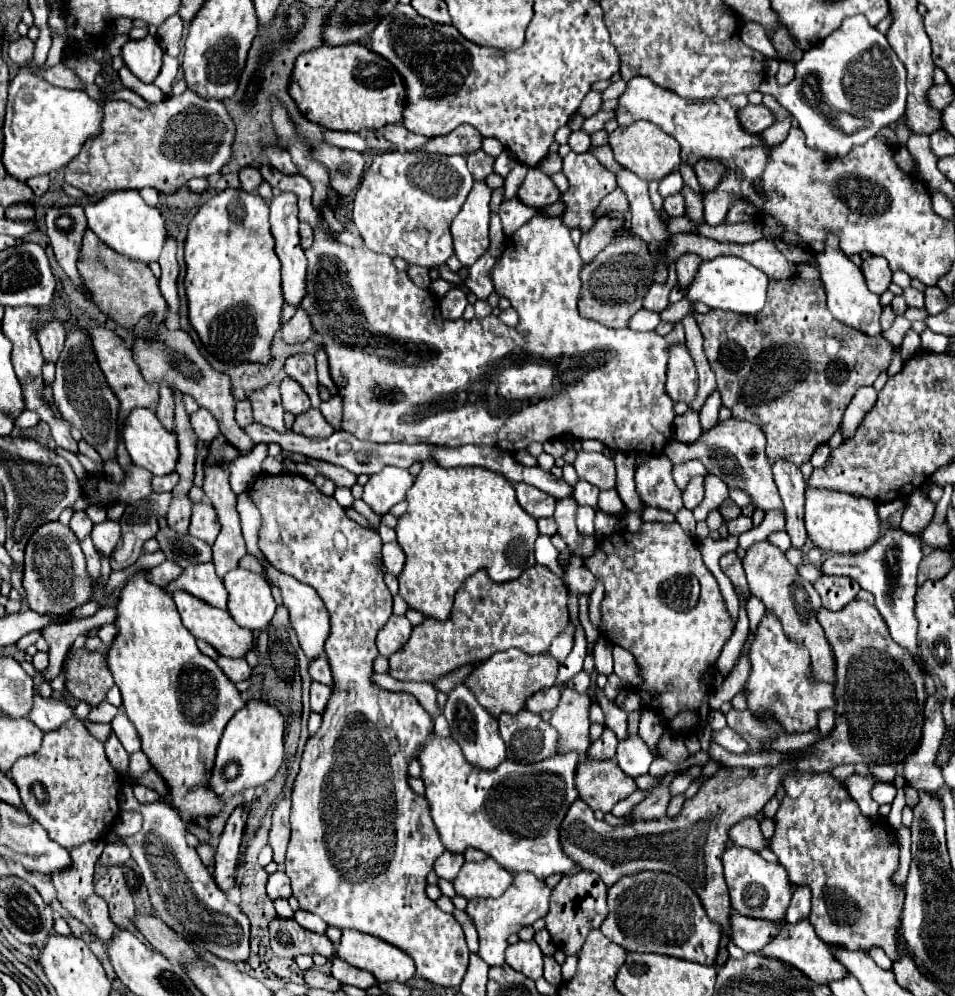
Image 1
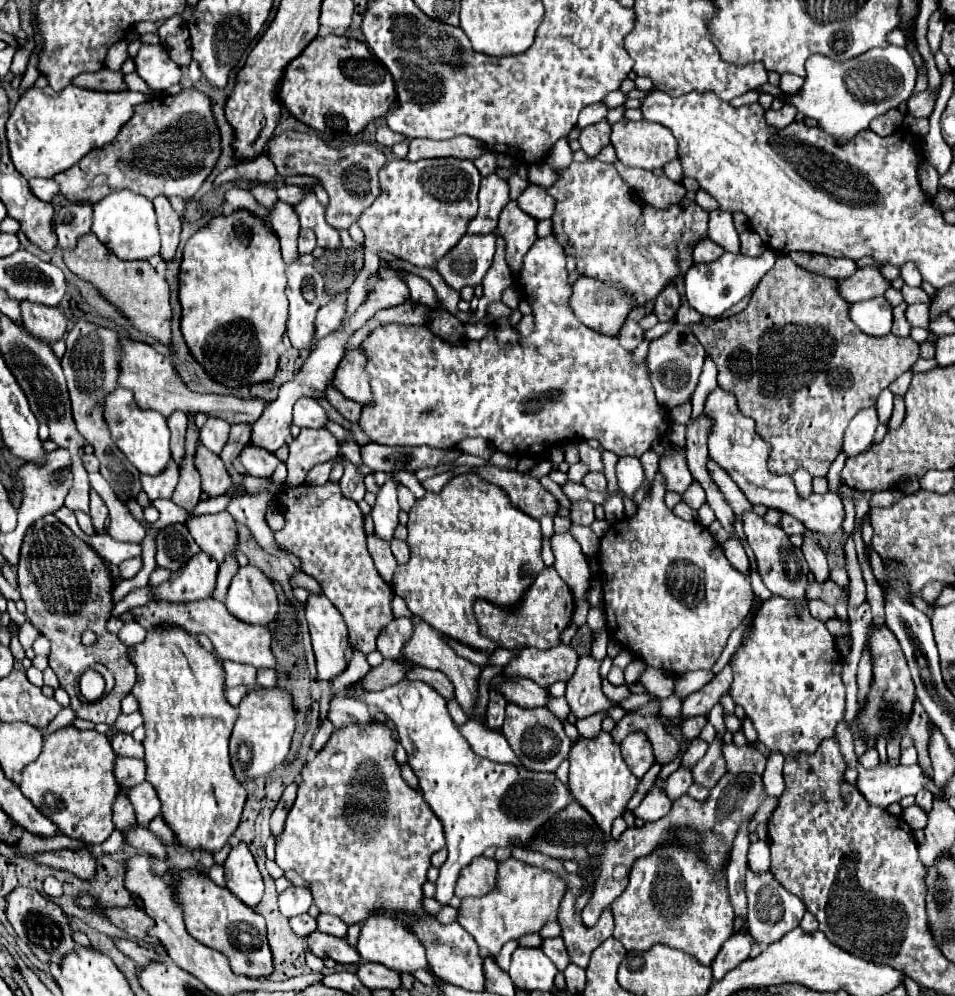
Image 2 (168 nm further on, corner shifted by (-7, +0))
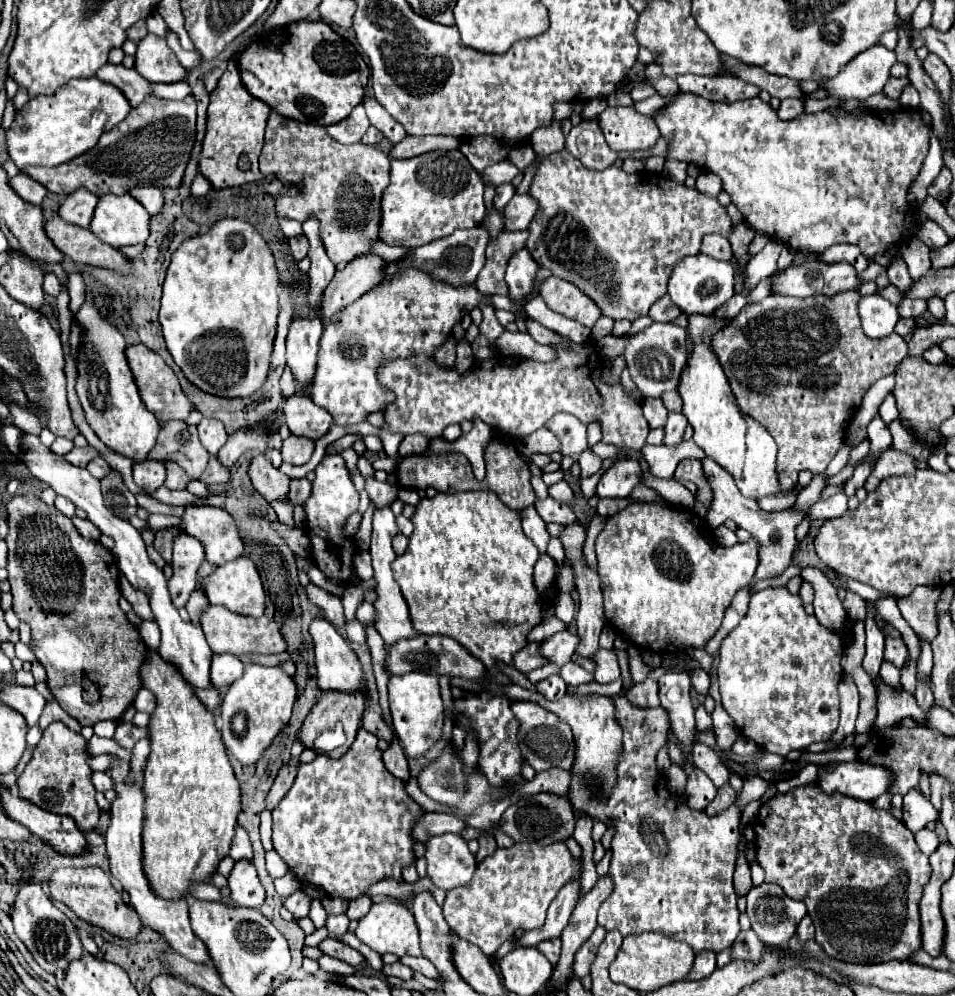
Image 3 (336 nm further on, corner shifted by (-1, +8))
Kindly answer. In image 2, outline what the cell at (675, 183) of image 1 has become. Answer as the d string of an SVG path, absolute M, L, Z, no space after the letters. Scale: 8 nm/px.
M673 160L673 162L669 162L665 168L663 168L663 172L665 172L665 176L667 178L671 178L673 182L679 182L679 180L683 180L683 166L679 164L679 160Z

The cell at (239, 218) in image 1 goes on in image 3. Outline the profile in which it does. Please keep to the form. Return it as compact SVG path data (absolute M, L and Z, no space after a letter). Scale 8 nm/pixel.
M223 218L211 226L205 236L189 238L173 252L163 284L159 322L169 354L193 386L223 398L245 398L263 386L269 374L269 356L277 330L277 288L279 274L275 258L261 234L249 222Z

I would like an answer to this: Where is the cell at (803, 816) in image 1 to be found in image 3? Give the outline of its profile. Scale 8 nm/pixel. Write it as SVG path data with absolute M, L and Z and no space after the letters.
M815 784L799 786L793 788L787 794L769 798L763 802L757 818L753 820L753 830L755 830L755 848L757 848L757 862L765 870L765 882L777 884L783 888L783 892L793 898L801 900L807 906L807 914L815 924L815 942L823 948L823 952L841 962L851 962L851 964L879 964L879 962L889 962L889 960L907 960L909 954L921 948L921 922L919 922L919 912L917 912L917 900L921 898L921 888L927 884L931 876L931 864L929 858L919 850L915 844L913 834L907 830L903 822L893 818L889 810L875 810L869 802L863 800L849 800L845 796L825 796Z

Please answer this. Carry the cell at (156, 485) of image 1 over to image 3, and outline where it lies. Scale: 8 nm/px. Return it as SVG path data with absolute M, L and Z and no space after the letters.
M161 462L133 464L133 480L143 492L155 492L165 482L165 466Z

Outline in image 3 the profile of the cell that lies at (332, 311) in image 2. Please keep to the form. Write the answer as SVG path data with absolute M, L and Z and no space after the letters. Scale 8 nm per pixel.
M367 254L349 262L345 270L339 270L323 294L323 320L327 322L329 316L333 316L333 312L339 312L341 308L345 308L345 304L351 304L367 290L371 290L375 284L379 284L383 280L385 268L387 262L381 256Z

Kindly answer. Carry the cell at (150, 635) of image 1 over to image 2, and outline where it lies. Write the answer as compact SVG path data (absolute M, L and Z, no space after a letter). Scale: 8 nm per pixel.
M161 624L157 628L151 628L147 630L147 636L141 644L135 644L135 646L129 646L127 650L129 654L129 660L135 664L137 668L137 682L131 690L131 694L137 698L139 702L139 712L143 716L143 726L145 726L145 740L143 740L143 746L145 746L145 764L147 764L147 782L153 784L153 788L157 790L157 796L161 800L161 814L165 818L165 822L169 824L169 828L177 834L177 840L179 844L183 844L185 848L189 850L195 850L195 848L203 848L203 850L209 850L209 852L215 852L219 848L223 848L227 844L227 838L235 832L237 824L239 824L239 818L241 818L241 810L243 810L243 804L245 804L245 798L247 798L247 790L235 780L233 772L231 772L231 764L229 764L229 736L231 736L231 730L237 722L237 708L233 704L229 704L229 700L225 698L225 672L223 672L223 666L221 662L211 654L207 652L199 640L195 636L191 636L185 628L181 626L175 626L175 624Z

